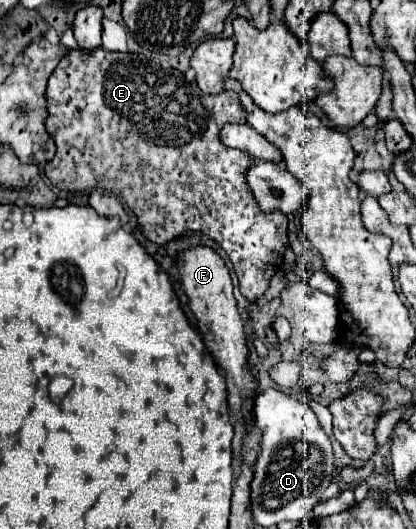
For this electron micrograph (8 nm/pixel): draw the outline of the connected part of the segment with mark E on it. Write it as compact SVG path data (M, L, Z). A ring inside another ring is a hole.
M97 48L89 54L85 54L85 50L71 50L65 58L61 58L59 66L55 68L55 72L49 76L49 82L47 82L47 112L49 112L49 118L47 118L47 132L53 136L55 144L57 144L57 152L53 156L53 160L47 162L45 166L45 174L47 178L61 190L69 190L69 192L91 192L91 190L105 190L105 192L113 192L117 194L117 198L127 204L127 208L135 214L137 218L137 226L139 230L143 232L145 238L149 238L151 242L157 242L157 244L165 244L173 238L177 238L179 234L183 234L187 228L189 230L195 230L195 232L203 232L207 234L209 238L217 240L223 250L229 254L233 266L235 266L235 272L237 272L237 278L239 278L239 288L241 288L241 294L249 300L257 300L269 286L269 280L271 276L281 268L283 264L283 254L285 254L285 248L287 248L287 216L281 214L281 212L271 212L271 214L263 214L257 206L257 202L253 200L253 194L249 190L249 186L245 184L245 172L247 172L247 166L251 164L253 159L249 154L241 152L241 150L235 150L235 148L227 148L225 144L219 142L219 132L223 128L225 122L245 122L245 112L241 108L241 102L237 98L235 92L221 92L221 94L205 94L195 82L189 82L185 80L185 76L177 70L165 70L161 66L151 66L151 64L145 64L141 62L137 56L133 54L119 54L119 52L109 52L105 48Z

